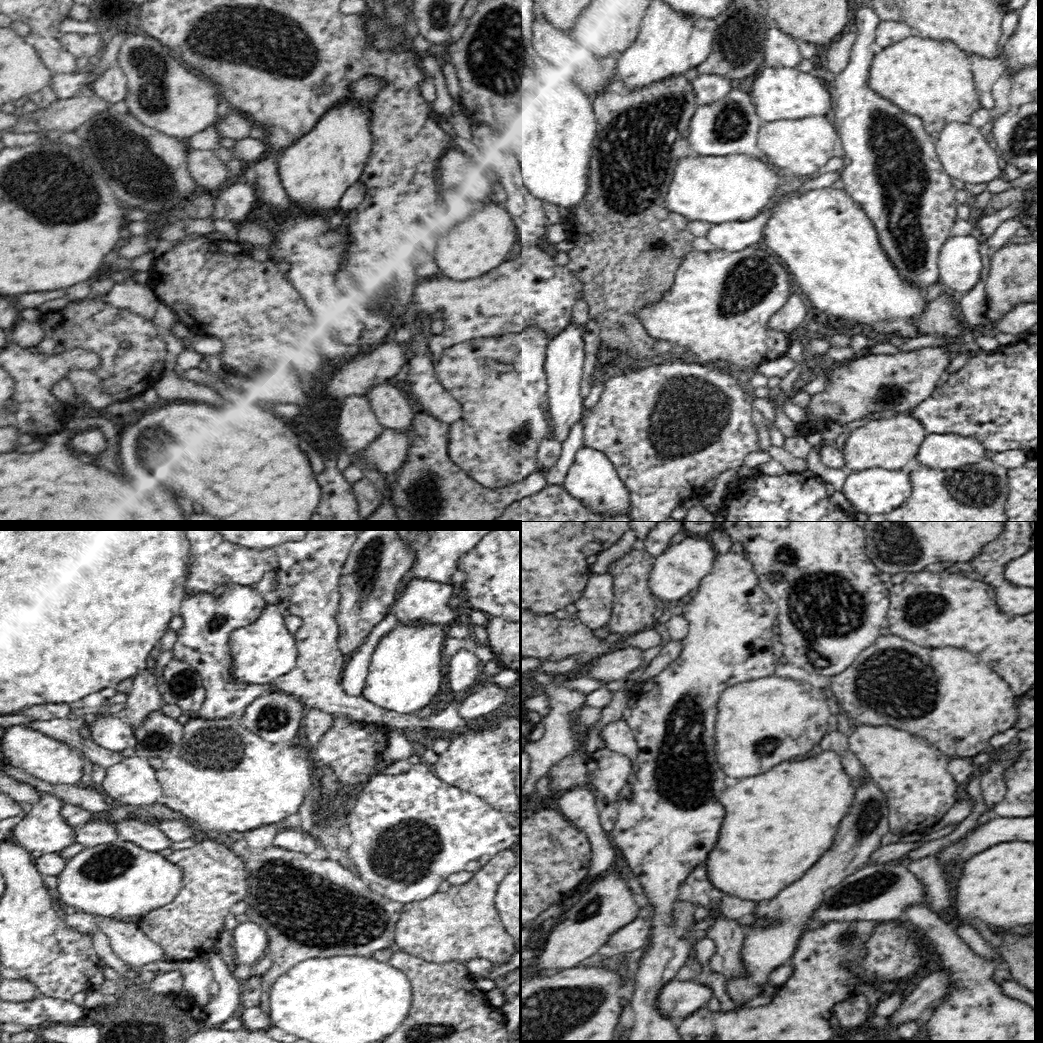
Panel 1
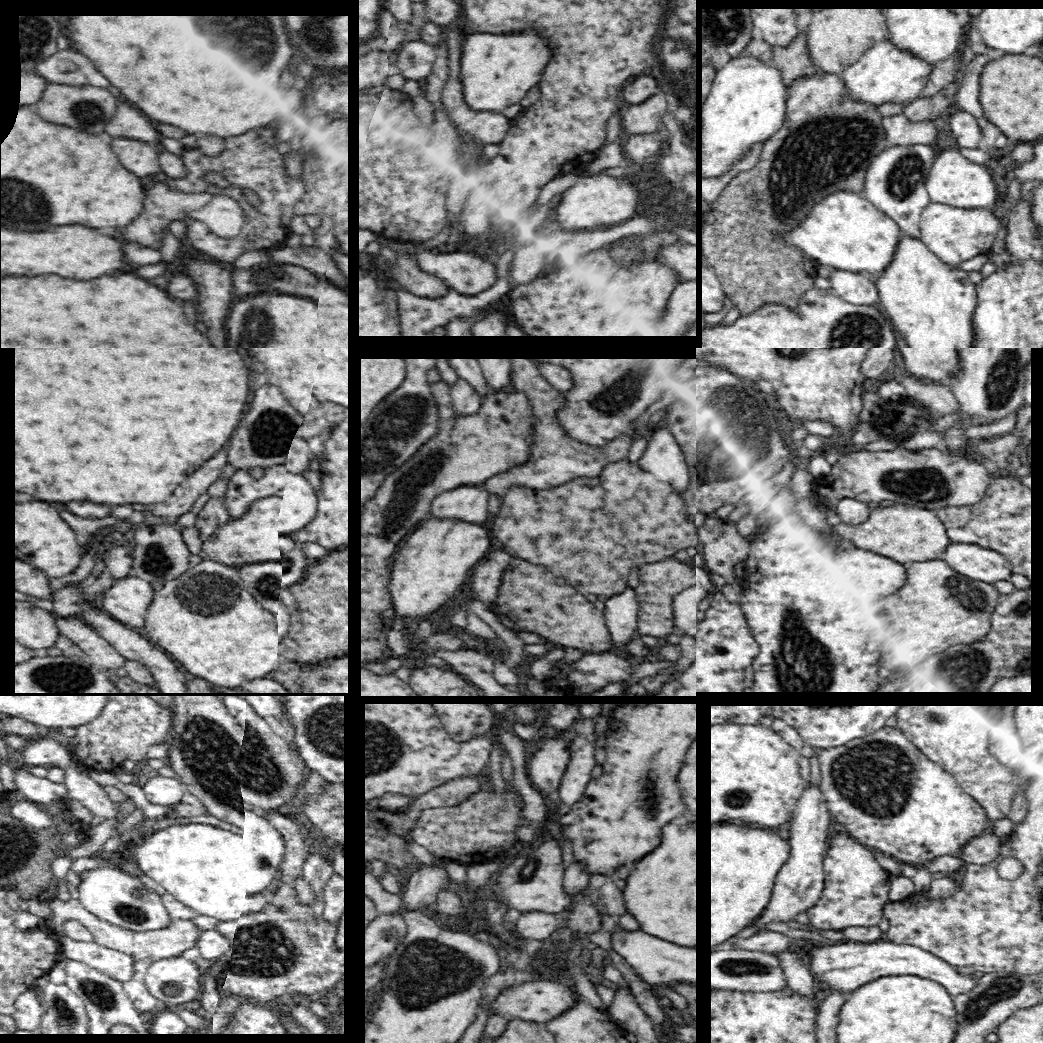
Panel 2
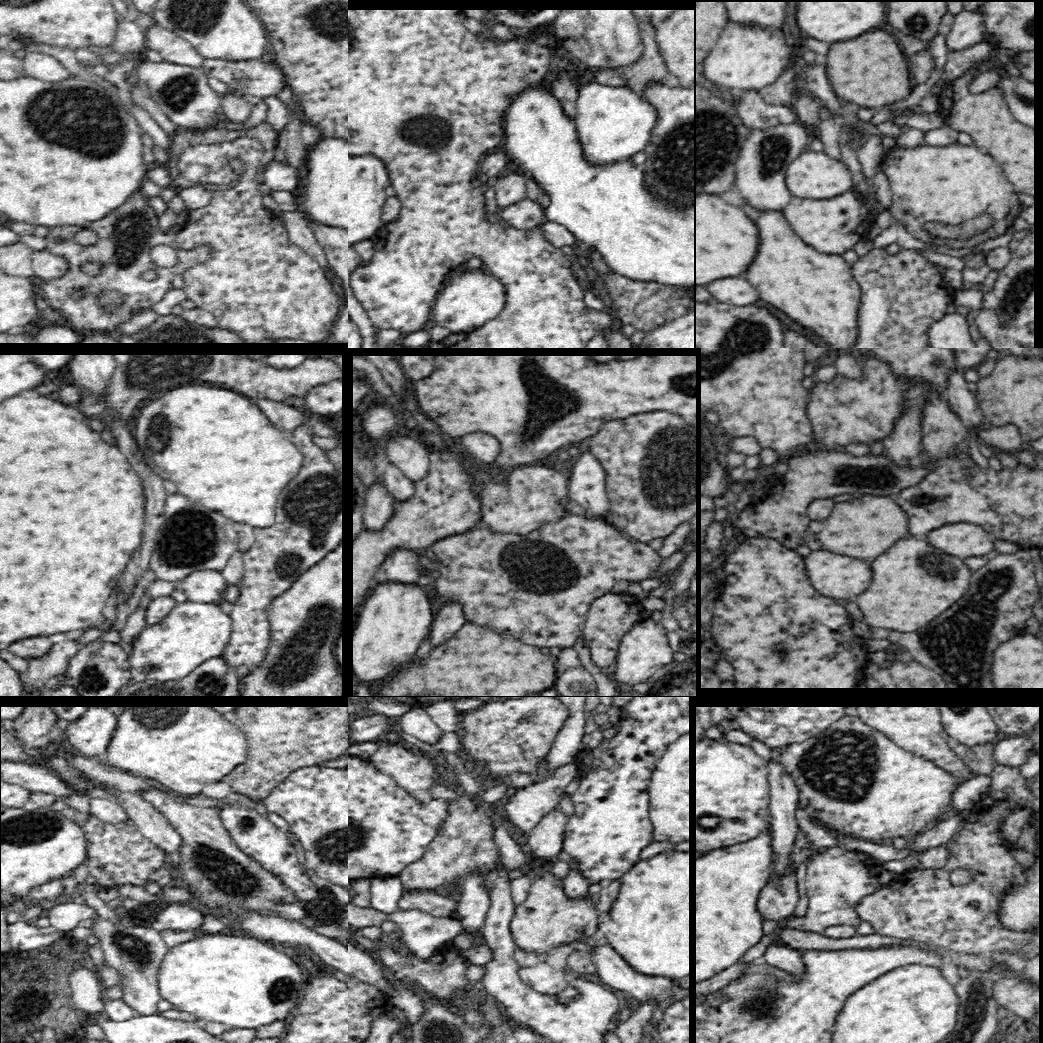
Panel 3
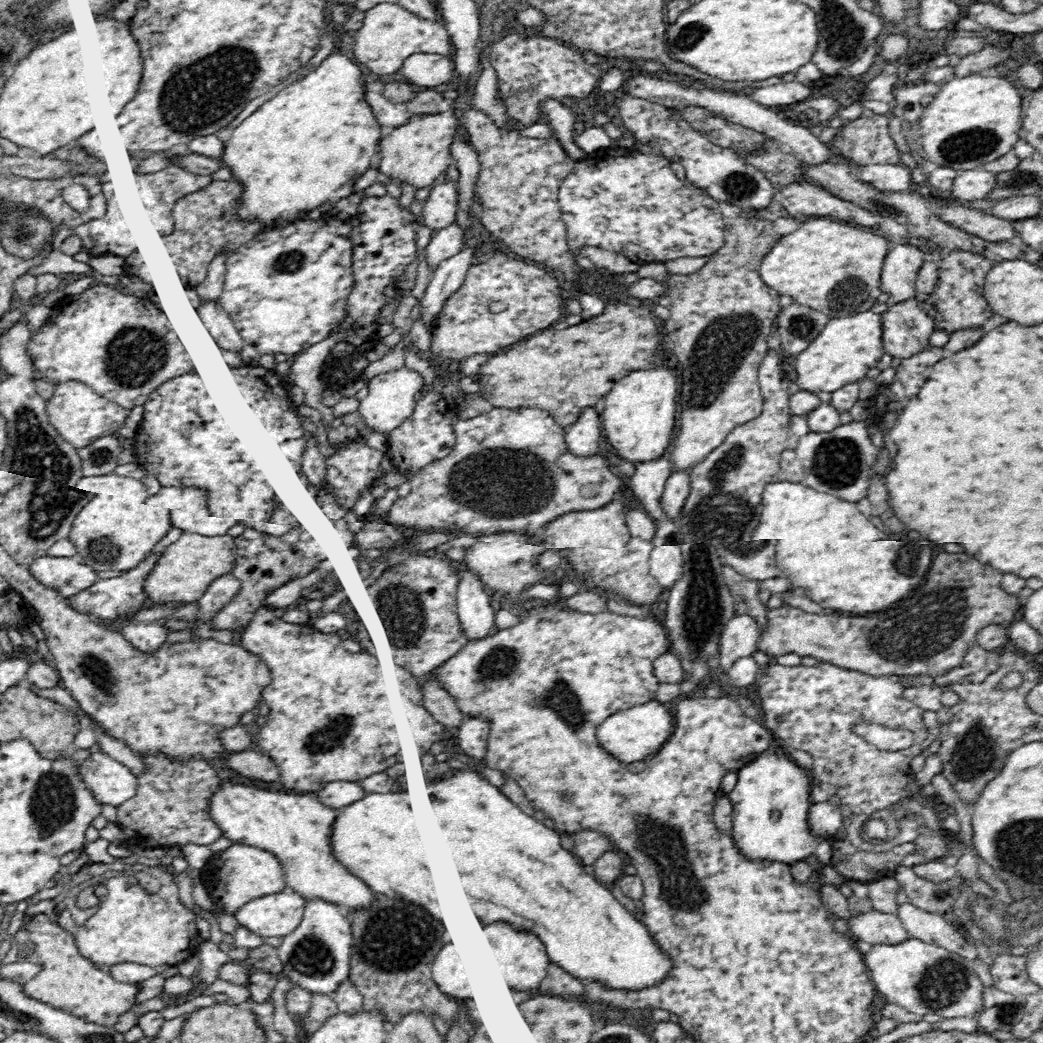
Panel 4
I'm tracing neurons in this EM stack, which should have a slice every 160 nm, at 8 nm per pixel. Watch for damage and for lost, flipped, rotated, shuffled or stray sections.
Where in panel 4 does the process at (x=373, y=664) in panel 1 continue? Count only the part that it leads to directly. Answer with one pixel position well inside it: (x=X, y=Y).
(x=638, y=416)

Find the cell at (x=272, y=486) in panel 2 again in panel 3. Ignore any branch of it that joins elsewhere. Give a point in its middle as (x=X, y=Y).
(x=204, y=585)

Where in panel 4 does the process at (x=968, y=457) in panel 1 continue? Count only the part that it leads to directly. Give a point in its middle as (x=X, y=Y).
(x=67, y=576)

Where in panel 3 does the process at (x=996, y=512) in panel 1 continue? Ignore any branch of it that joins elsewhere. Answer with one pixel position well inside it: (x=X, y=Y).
(x=914, y=582)

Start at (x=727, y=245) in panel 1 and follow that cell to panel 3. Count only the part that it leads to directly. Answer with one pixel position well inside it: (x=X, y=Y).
(x=737, y=292)

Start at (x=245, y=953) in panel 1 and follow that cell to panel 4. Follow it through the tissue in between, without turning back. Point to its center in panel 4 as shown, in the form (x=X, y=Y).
(x=789, y=92)

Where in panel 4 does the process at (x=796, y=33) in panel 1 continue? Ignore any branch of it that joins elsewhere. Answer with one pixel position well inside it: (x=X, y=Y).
(x=212, y=1038)

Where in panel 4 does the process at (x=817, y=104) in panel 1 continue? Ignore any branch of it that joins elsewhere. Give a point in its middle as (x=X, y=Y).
(x=274, y=915)

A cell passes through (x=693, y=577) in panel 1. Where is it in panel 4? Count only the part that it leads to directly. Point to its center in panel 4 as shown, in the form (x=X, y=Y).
(x=388, y=403)

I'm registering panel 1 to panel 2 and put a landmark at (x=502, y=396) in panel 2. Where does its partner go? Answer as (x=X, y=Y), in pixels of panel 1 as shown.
(x=420, y=454)

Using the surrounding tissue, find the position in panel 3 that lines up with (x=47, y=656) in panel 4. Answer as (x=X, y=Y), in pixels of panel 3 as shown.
(x=995, y=464)

